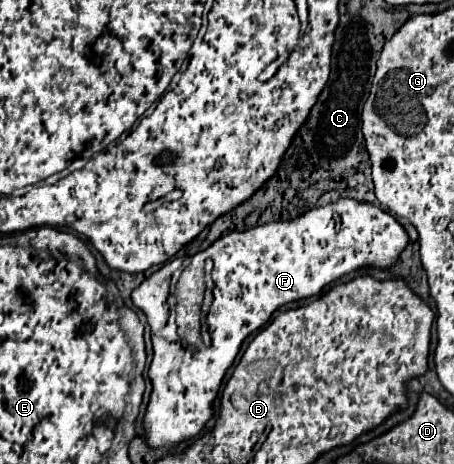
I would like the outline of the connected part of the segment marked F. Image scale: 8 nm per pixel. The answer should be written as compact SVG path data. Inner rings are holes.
M339 198L333 204L313 208L289 222L269 222L253 230L231 232L219 238L209 246L211 258L215 260L213 308L207 314L211 334L209 348L201 348L205 346L201 326L199 336L179 336L179 344L155 336L155 332L167 324L169 306L165 304L171 274L177 268L175 262L163 264L131 294L133 304L145 312L153 330L153 362L149 366L153 390L143 416L145 444L149 448L177 446L201 434L205 424L213 418L213 402L219 394L221 380L231 368L243 340L259 330L277 308L309 296L319 296L325 286L355 270L389 270L397 264L407 244L409 234L391 214L351 198ZM337 218L341 220L339 226Z

